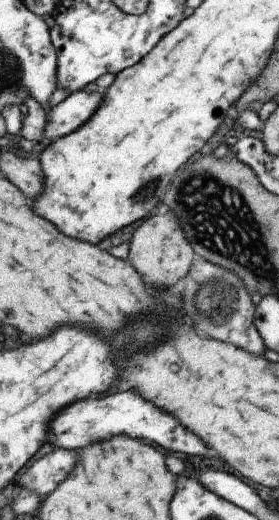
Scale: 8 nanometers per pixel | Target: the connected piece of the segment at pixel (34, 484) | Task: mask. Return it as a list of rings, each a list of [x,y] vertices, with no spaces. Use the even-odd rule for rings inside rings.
[[[56,449],[54,453],[36,461],[32,469],[21,477],[20,485],[47,498],[68,479],[70,471],[76,469],[78,465],[76,461],[78,461],[78,451]]]

